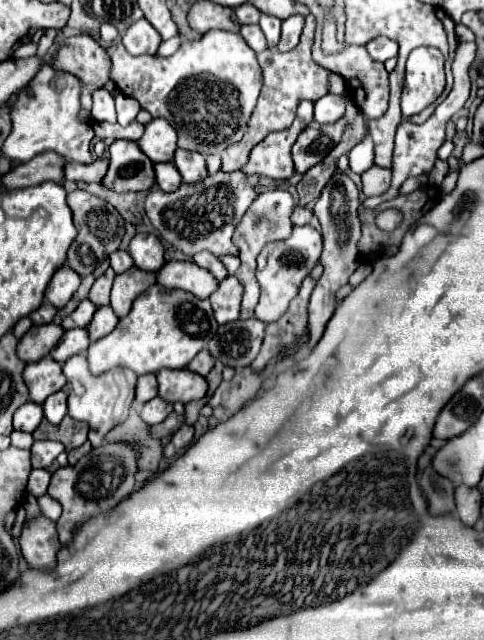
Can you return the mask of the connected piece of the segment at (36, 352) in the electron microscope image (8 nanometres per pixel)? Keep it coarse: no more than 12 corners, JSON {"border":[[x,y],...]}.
{"border":[[32,326],[18,342],[24,362],[44,358],[62,338],[62,326]]}

